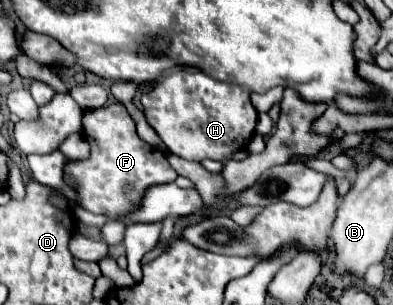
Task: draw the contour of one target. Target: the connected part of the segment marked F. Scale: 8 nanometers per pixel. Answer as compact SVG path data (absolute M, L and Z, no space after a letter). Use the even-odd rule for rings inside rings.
M114 103L96 111L88 111L84 115L84 131L94 151L86 161L68 163L64 171L78 181L76 193L80 197L80 205L90 213L102 213L110 219L118 219L138 207L148 187L172 183L176 179L166 155L136 135L136 123L124 105Z

